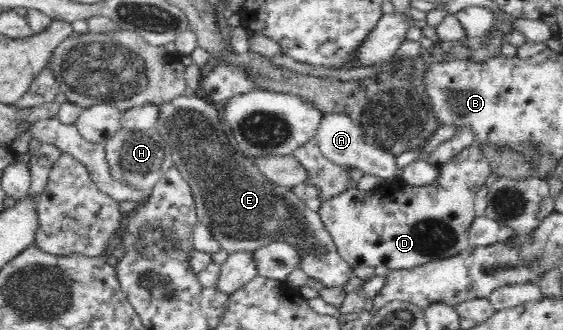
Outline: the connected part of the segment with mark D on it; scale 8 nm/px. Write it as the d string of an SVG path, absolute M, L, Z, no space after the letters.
M469 144L461 150L461 153L451 157L451 160L449 160L447 164L443 164L443 166L440 167L439 178L437 178L435 182L429 184L429 186L409 185L403 180L396 180L392 183L382 184L369 192L358 190L357 187L351 188L341 194L337 194L337 196L333 196L333 198L329 198L329 200L320 202L317 211L320 214L323 224L327 227L329 235L333 238L334 244L337 246L343 260L346 260L352 268L365 265L377 267L383 264L393 271L411 269L417 266L423 266L423 264L427 264L427 262L435 262L437 260L451 258L451 256L457 256L457 254L471 247L468 237L472 222L476 219L475 208L473 207L475 196L478 190L481 190L483 186L486 186L485 179L490 174L492 174L491 162L485 154L483 154L481 147L477 144Z

